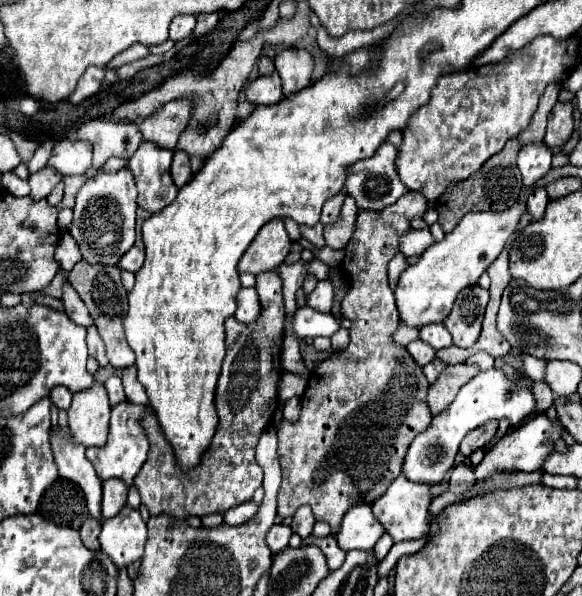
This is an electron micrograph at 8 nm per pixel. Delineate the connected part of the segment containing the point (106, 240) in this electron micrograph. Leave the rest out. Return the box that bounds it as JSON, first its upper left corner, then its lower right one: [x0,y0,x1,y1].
[68,168,138,266]

